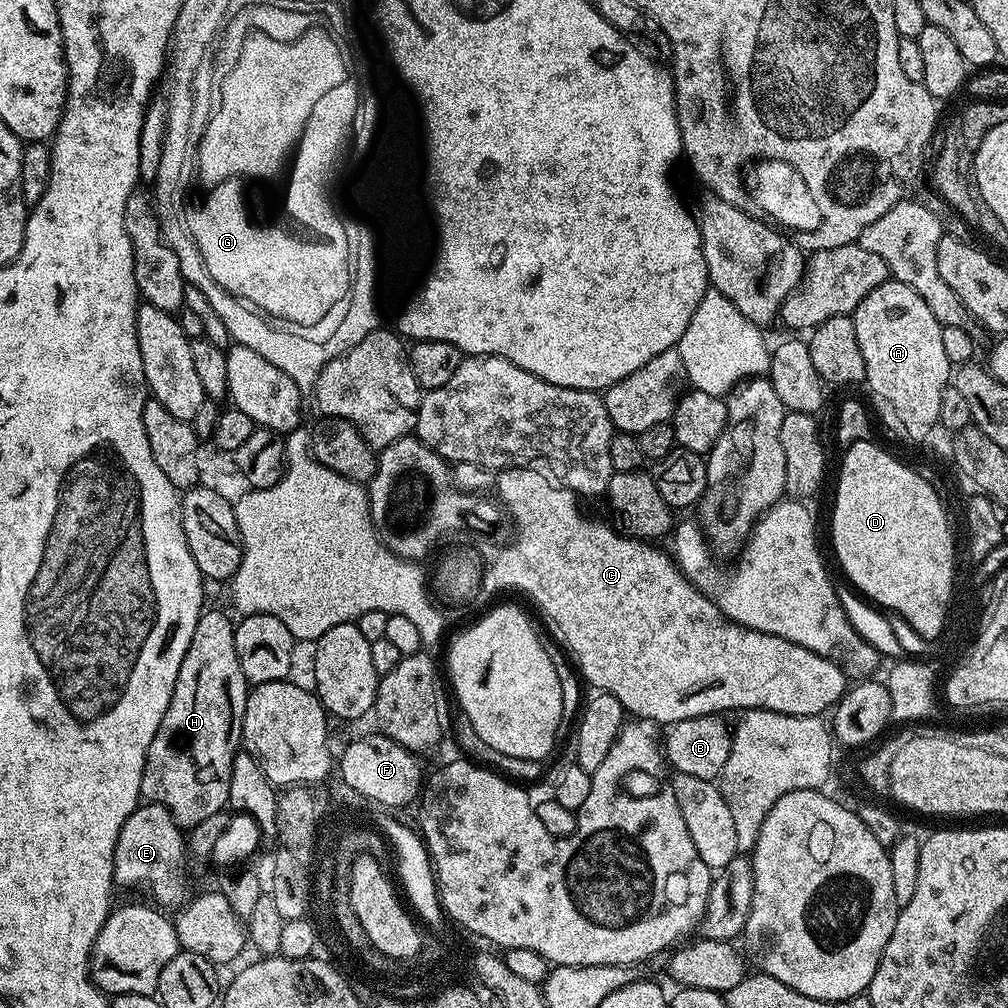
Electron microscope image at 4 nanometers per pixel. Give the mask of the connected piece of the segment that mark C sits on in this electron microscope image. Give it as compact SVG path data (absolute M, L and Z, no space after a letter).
M506 468L497 476L500 477L496 480L497 494L495 493L495 495L498 497L507 519L509 516L512 519L513 526L516 527L516 541L513 544L506 545L497 554L497 566L505 568L508 571L509 578L517 580L520 583L521 590L540 607L541 614L548 619L549 625L547 624L547 627L551 629L551 636L574 661L579 675L585 681L588 679L593 684L593 689L614 694L614 698L618 698L618 702L622 702L625 713L641 720L650 720L657 726L671 726L686 718L728 714L731 708L740 708L739 710L765 708L766 710L774 710L778 714L819 716L835 709L836 703L844 697L850 680L833 660L822 658L786 638L778 638L774 634L766 634L734 623L731 618L725 616L724 611L718 607L711 595L705 594L684 577L684 573L677 566L675 559L667 551L664 553L662 549L656 548L660 546L652 542L637 540L634 536L623 535L615 527L612 527L613 529L607 528L606 525L599 524L598 521L591 520L588 516L583 516L580 513L581 501L576 493L556 487L551 480L542 478L542 474L538 474L538 470Z

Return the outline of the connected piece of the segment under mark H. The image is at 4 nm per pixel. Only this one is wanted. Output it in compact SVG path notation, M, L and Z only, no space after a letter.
M211 610L201 612L198 626L194 626L194 638L178 670L178 682L174 682L170 706L146 754L146 766L140 787L141 797L145 801L163 806L185 830L206 823L211 816L218 815L228 804L232 759L236 757L242 744L240 727L250 691L248 679L242 674L242 666L238 662L238 650L234 646L235 633L234 620L226 613Z

